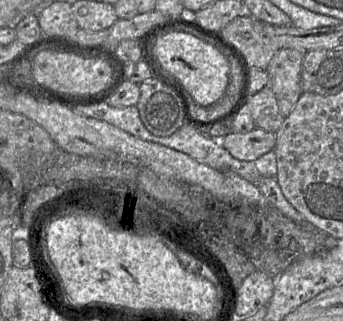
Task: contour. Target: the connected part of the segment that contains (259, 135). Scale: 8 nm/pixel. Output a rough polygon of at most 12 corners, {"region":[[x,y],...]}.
{"region":[[260,128],[230,133],[224,148],[241,161],[274,149],[275,133]]}

